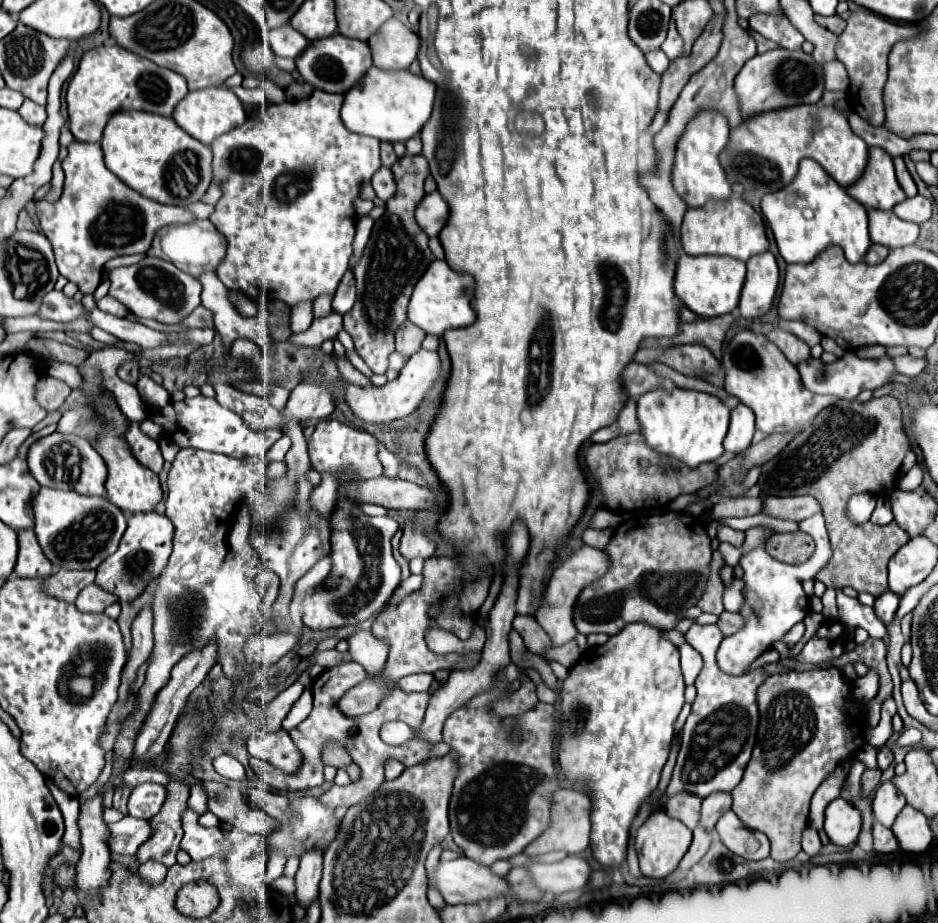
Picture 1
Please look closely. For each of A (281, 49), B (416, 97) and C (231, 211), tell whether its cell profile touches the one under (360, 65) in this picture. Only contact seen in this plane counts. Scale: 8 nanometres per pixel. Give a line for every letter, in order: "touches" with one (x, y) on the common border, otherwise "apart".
A: touches (302, 51)
B: touches (359, 80)
C: touches (328, 92)

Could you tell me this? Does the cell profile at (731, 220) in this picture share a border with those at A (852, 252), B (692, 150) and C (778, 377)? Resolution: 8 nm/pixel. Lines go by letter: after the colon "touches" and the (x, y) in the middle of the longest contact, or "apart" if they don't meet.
A: touches (762, 216)
B: touches (711, 199)
C: apart

